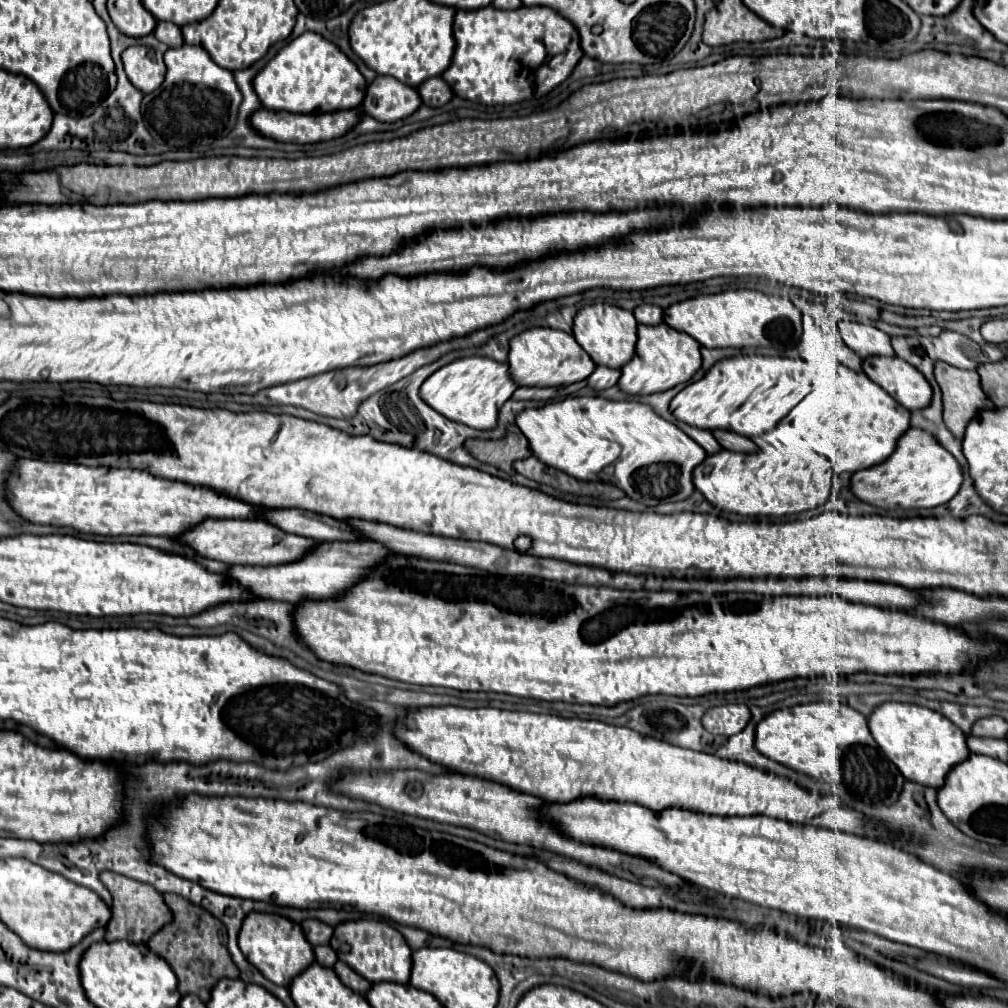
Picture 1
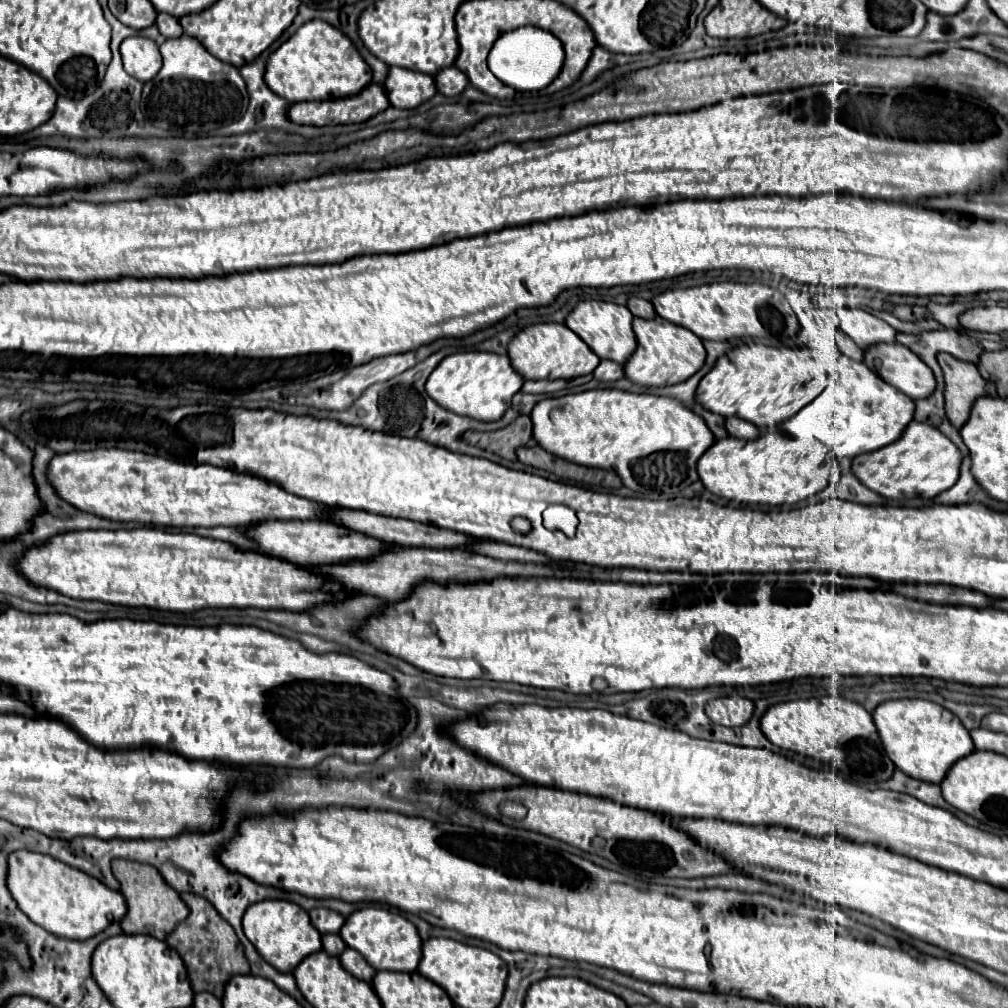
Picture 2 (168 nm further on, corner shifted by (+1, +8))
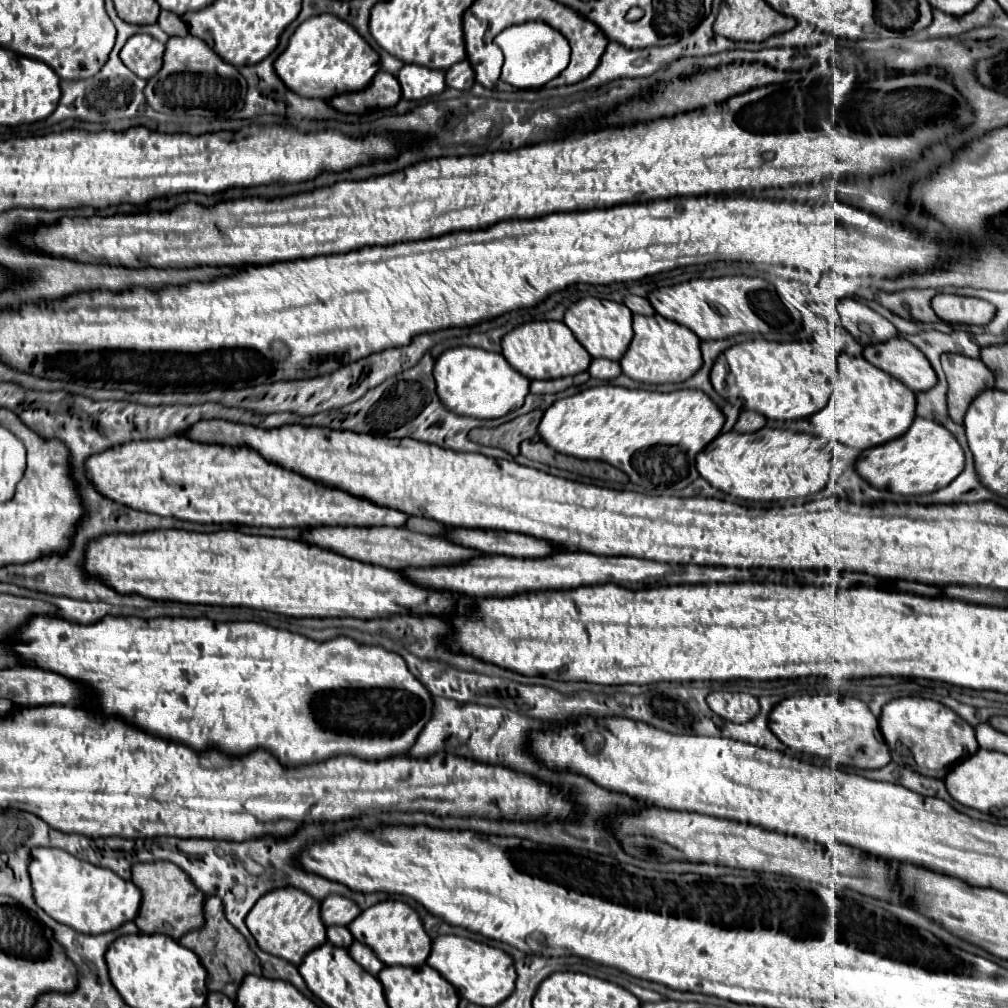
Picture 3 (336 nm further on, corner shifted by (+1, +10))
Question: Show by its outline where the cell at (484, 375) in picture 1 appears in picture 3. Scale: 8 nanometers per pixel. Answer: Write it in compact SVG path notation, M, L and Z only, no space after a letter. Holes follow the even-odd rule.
M455 346L445 350L435 360L433 376L437 382L437 394L447 410L479 420L501 418L507 412L521 408L525 396L529 394L529 380L513 370L501 354L471 346Z

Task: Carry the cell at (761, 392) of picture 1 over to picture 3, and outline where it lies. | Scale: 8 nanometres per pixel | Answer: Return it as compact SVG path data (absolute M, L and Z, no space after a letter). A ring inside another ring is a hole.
M751 340L727 348L715 362L711 370L713 388L731 404L757 410L767 414L767 418L795 420L809 418L821 410L837 382L837 364L831 354L829 360L815 356L811 342L767 342Z

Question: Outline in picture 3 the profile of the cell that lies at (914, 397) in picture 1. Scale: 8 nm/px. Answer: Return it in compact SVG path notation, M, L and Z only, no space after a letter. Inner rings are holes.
M891 338L865 346L863 356L877 368L901 380L913 392L929 390L937 384L937 374L925 354L905 338Z

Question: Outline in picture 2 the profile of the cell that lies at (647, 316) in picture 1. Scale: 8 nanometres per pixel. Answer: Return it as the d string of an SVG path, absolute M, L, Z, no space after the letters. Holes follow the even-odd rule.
M635 296L629 298L627 308L631 310L633 316L639 316L639 318L653 318L653 316L657 316L653 304L649 300L643 300L643 298L635 298Z

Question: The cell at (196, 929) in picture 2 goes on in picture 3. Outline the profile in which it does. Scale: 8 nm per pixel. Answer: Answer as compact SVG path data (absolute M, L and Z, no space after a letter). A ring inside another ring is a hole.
M209 896L207 902L205 902L205 926L201 930L197 930L197 932L185 934L179 942L185 948L193 950L199 956L201 964L207 968L207 974L209 974L207 976L207 986L209 986L209 990L211 992L221 992L221 994L225 994L225 996L235 1000L237 990L239 990L243 978L247 974L259 976L261 974L261 964L259 964L257 956L251 952L247 940L239 934L239 930L233 924L229 924L229 950L227 950L227 936L225 936L225 932L227 932L227 918L225 918L223 902L221 902L221 898Z

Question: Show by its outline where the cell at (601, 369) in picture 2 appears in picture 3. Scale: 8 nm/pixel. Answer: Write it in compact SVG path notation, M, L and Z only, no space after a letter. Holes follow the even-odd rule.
M595 358L595 360L591 360L587 372L597 380L613 380L621 374L621 366L619 366L619 362L613 362L613 360Z

